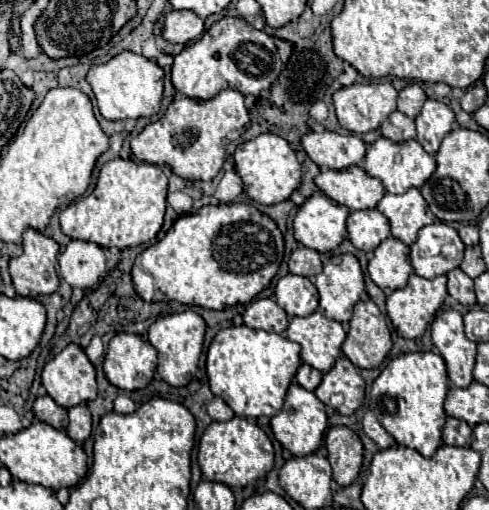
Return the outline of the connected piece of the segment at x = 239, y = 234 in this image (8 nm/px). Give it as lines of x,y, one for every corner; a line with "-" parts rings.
220,203
204,205
198,213
182,215
168,229
168,233
144,253
140,253
132,267
134,289
146,301
180,301
184,305
200,305
208,309
224,309
238,303
250,303
278,273
284,259
284,237
278,225
254,205
248,203

